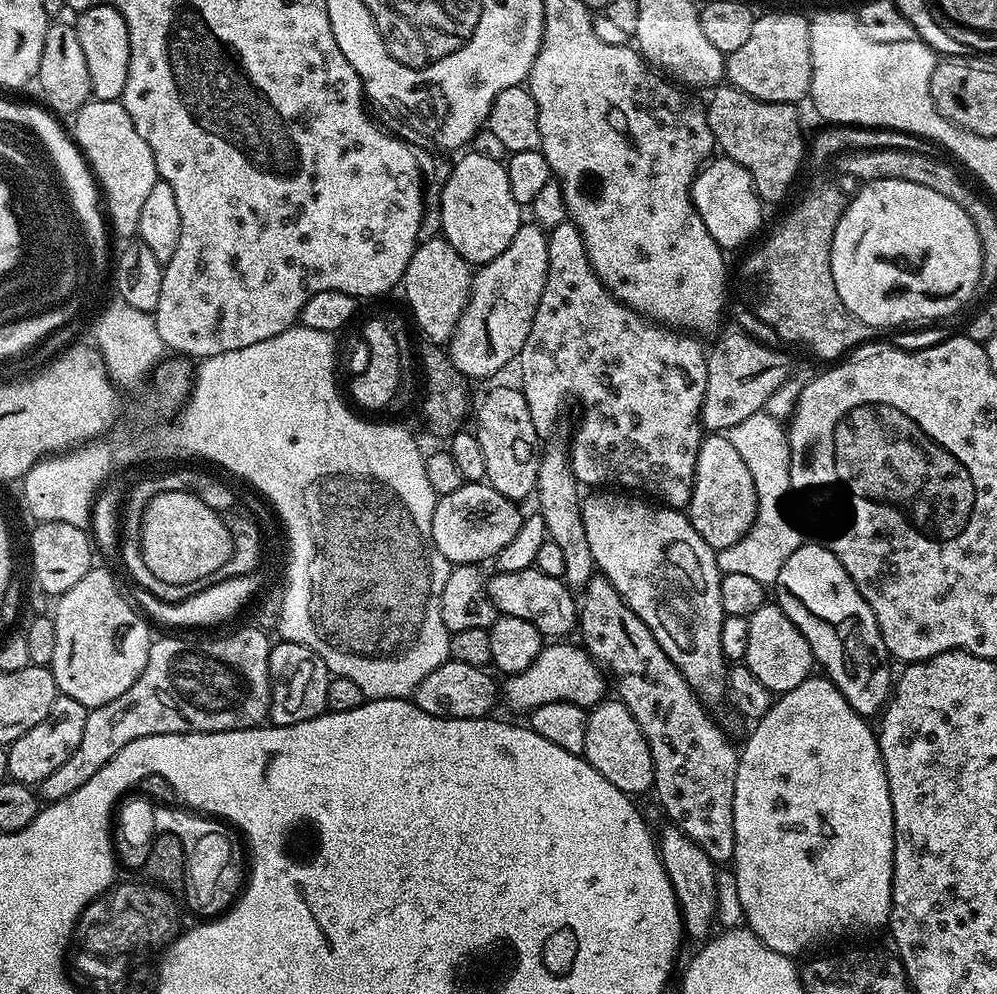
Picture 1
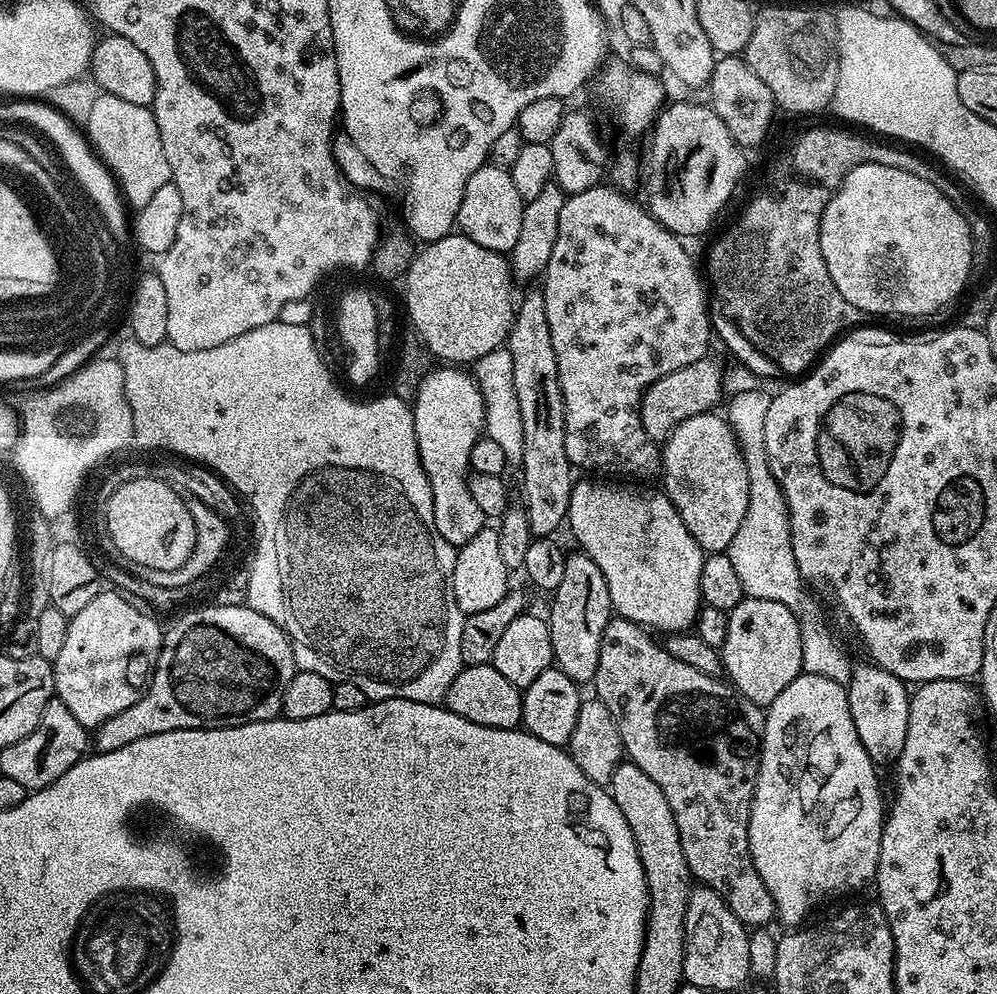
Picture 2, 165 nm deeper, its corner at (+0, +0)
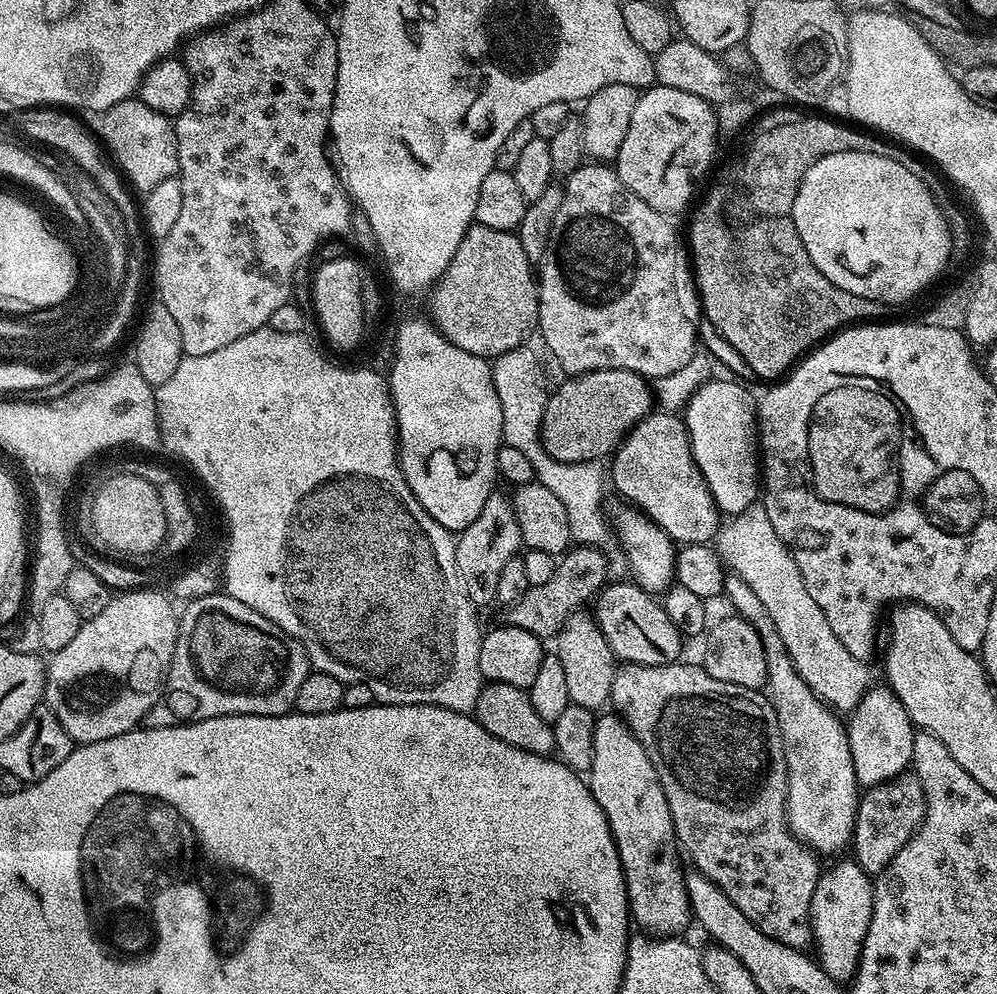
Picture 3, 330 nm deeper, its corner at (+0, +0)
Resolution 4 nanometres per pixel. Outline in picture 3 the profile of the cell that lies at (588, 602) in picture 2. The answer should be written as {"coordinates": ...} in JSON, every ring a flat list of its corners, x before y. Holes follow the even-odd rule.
{"coordinates":[[581,610,562,626,562,630,554,637,554,655,562,662,562,671,566,674,566,690,569,701,583,708,599,710,612,698,612,683,618,667,618,661,612,655,610,646,596,624,595,615,591,611]]}

